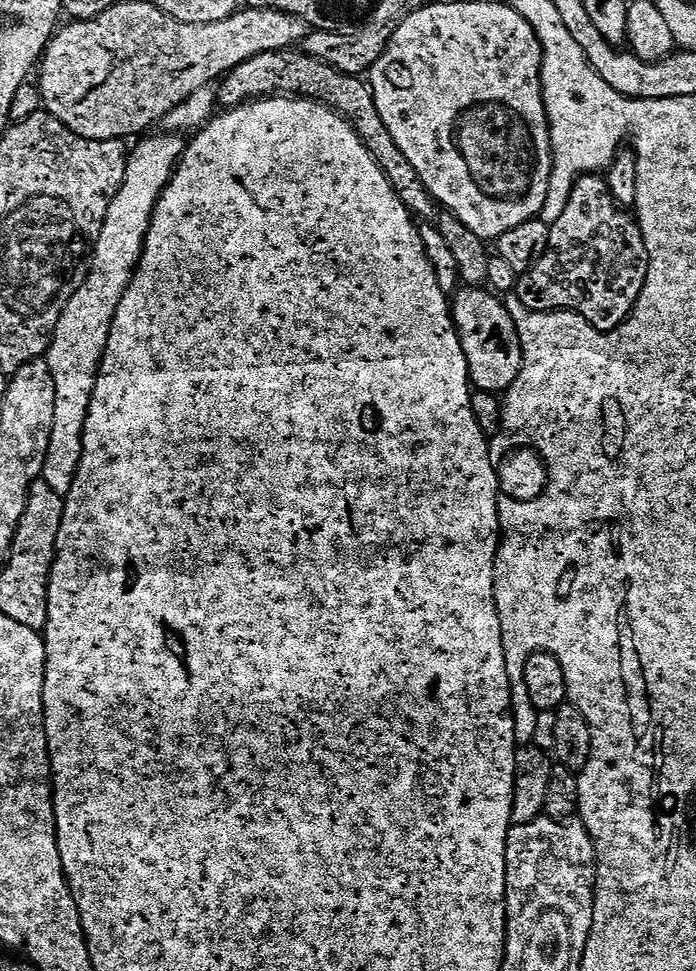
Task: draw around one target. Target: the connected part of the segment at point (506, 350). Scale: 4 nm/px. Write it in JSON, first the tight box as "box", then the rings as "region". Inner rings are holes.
{"box":[450,286,524,392],"region":[[[464,286],[455,293],[450,307],[456,333],[462,342],[462,354],[466,354],[469,381],[482,392],[507,392],[508,387],[520,378],[524,357],[520,335],[514,326],[514,318],[510,318],[507,303],[483,287]]]}

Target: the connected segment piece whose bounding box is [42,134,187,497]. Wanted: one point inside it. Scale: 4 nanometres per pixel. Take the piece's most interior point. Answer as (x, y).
(79, 341)

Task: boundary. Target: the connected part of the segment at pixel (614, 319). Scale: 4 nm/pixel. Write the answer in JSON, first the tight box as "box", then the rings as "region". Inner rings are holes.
{"box":[515,174,648,332],"region":[[[585,174],[576,181],[562,218],[550,226],[550,242],[546,254],[516,282],[515,299],[521,300],[532,312],[567,310],[577,312],[600,332],[612,332],[628,319],[648,277],[648,251],[637,217],[617,204],[600,174]]]}

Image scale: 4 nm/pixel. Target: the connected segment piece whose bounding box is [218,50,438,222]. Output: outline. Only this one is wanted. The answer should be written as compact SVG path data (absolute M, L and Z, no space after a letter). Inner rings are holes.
M289 50L258 54L242 62L218 84L218 100L221 105L224 104L225 109L236 108L239 104L246 104L250 100L262 100L265 96L299 96L305 100L317 100L320 104L328 104L336 109L352 123L356 133L362 138L366 150L370 150L374 162L382 166L398 198L402 198L402 202L413 217L424 222L437 219L436 201L426 190L422 178L418 178L418 170L414 170L406 154L398 150L398 142L394 142L390 130L386 130L386 122L382 122L382 114L378 114L378 106L374 106L371 87L361 77L342 74L334 70L334 66L326 66L326 62L318 58L310 58L302 50Z

